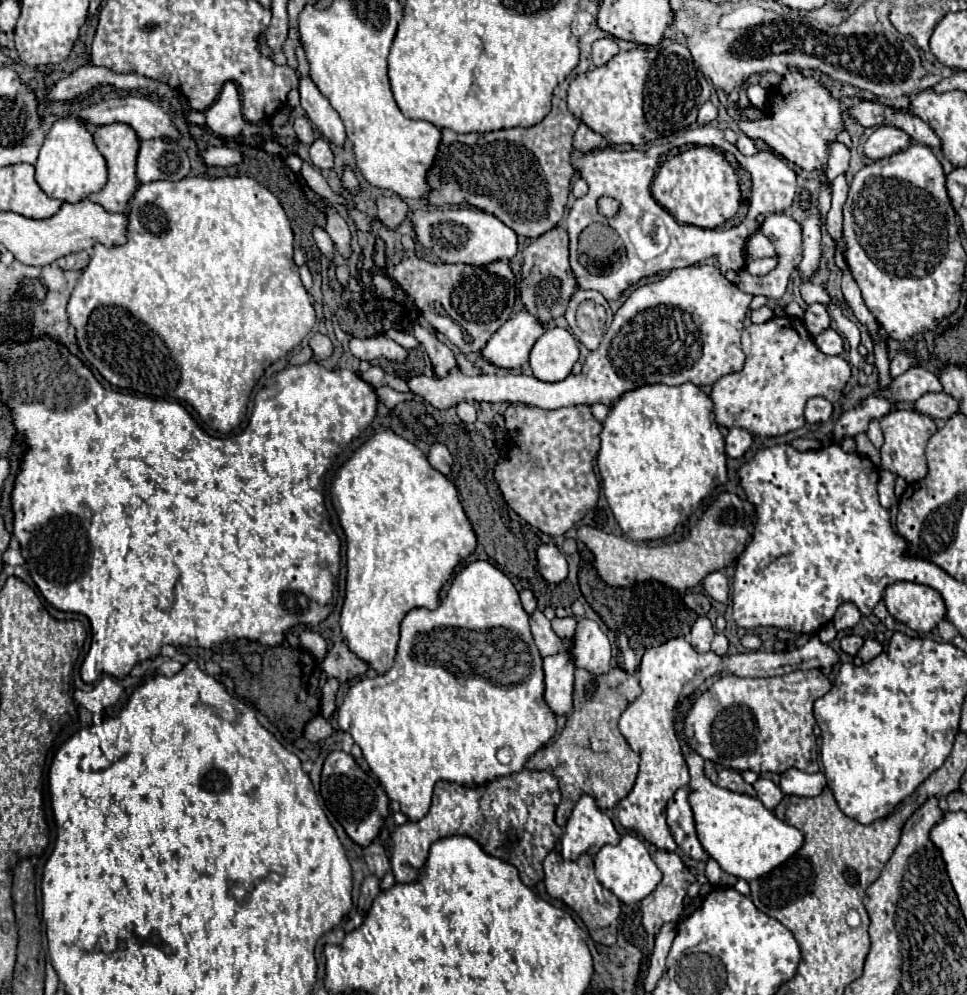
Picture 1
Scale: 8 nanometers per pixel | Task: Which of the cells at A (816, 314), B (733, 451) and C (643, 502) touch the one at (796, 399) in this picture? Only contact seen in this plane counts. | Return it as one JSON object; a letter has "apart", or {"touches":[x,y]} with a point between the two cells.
{"A":{"touches":[807,328]},"B":{"touches":[742,428]},"C":{"touches":[713,411]}}

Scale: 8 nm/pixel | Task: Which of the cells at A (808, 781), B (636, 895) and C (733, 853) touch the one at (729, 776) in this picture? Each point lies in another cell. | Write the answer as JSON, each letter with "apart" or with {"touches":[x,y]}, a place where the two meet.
{"A":"apart","B":"apart","C":{"touches":[735,791]}}

